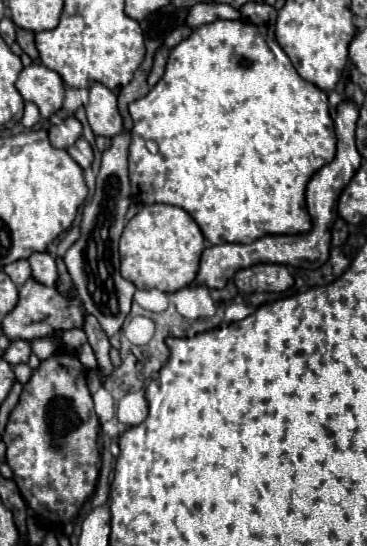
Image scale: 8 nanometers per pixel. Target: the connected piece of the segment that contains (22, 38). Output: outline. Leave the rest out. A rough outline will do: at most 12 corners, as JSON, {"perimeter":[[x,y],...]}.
{"perimeter":[[18,29],[16,41],[38,61],[38,51],[34,45],[34,33]]}

